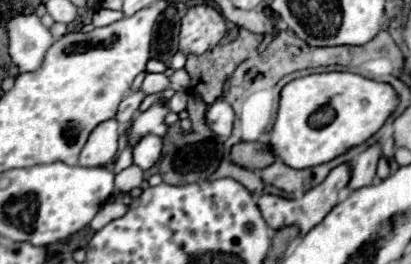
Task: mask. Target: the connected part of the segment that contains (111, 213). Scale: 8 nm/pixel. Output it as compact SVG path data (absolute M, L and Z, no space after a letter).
M122 200L106 202L106 204L100 208L100 212L92 218L90 228L92 228L92 230L100 230L100 228L104 228L108 222L112 222L112 220L116 220L116 218L124 216L124 214L126 214L126 210L128 210L128 206L126 206Z

